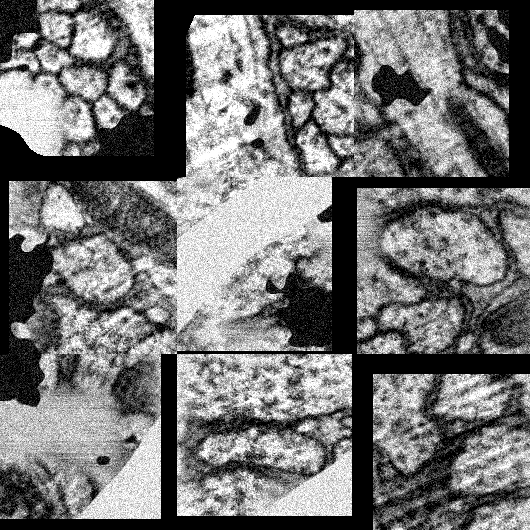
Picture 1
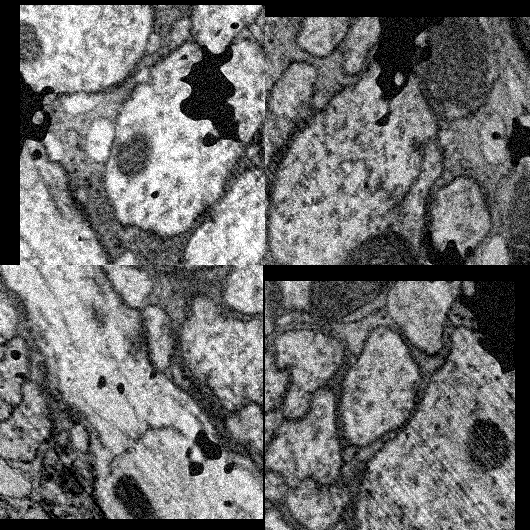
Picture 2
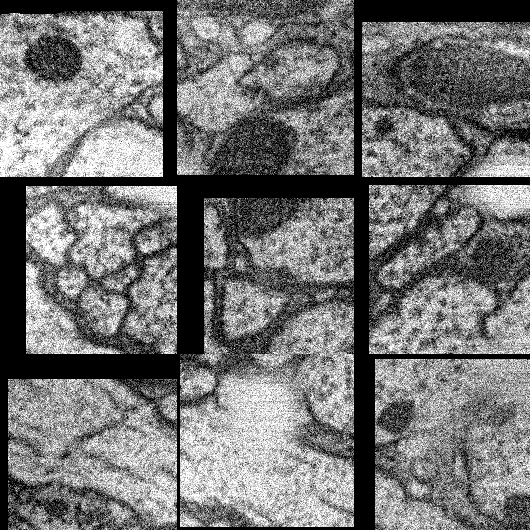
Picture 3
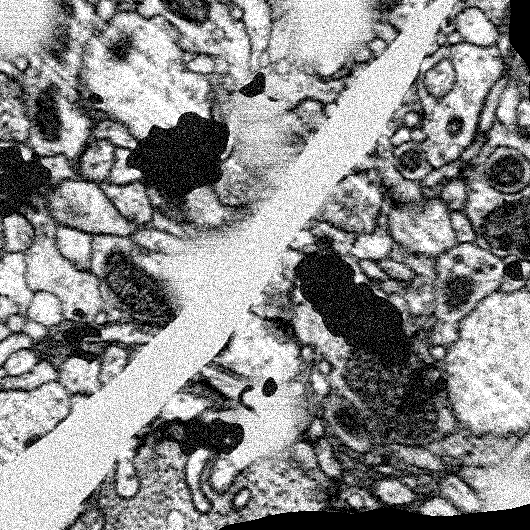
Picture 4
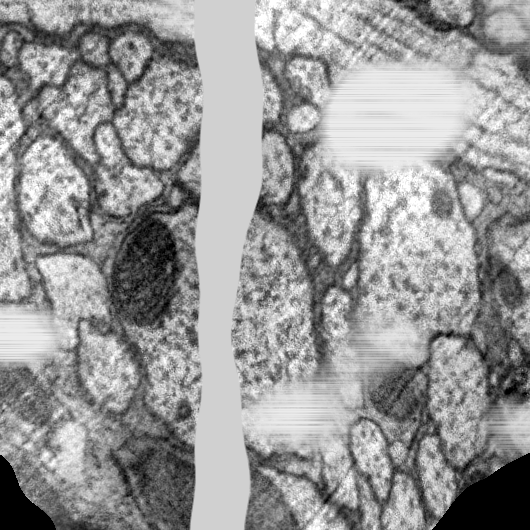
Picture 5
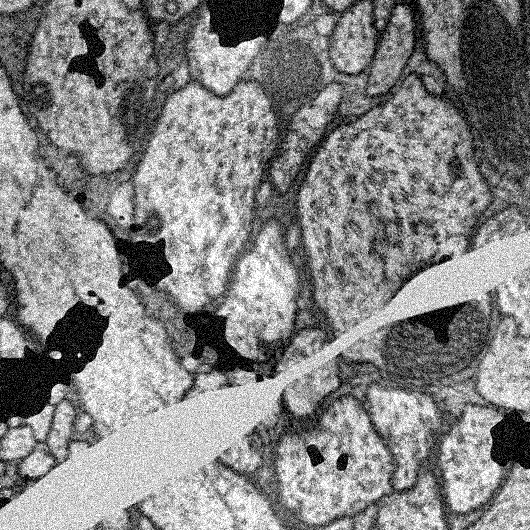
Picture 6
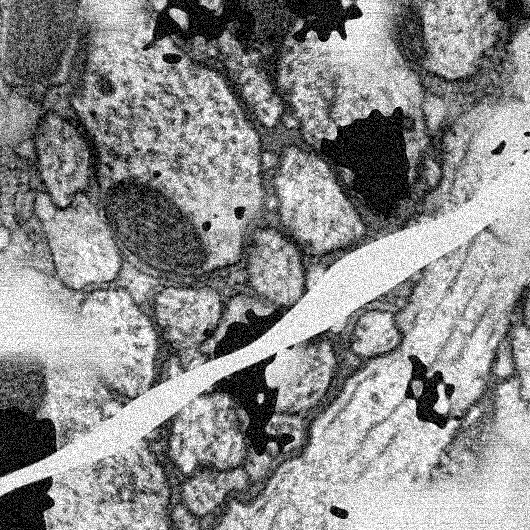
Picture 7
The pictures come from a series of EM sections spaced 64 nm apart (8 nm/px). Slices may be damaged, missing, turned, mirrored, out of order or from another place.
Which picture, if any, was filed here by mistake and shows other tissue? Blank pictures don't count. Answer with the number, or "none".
4

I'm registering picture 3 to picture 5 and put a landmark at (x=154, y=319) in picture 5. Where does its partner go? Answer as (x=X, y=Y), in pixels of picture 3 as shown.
(x=285, y=140)

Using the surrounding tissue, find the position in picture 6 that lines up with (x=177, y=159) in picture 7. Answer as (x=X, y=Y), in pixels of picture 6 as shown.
(x=385, y=233)

